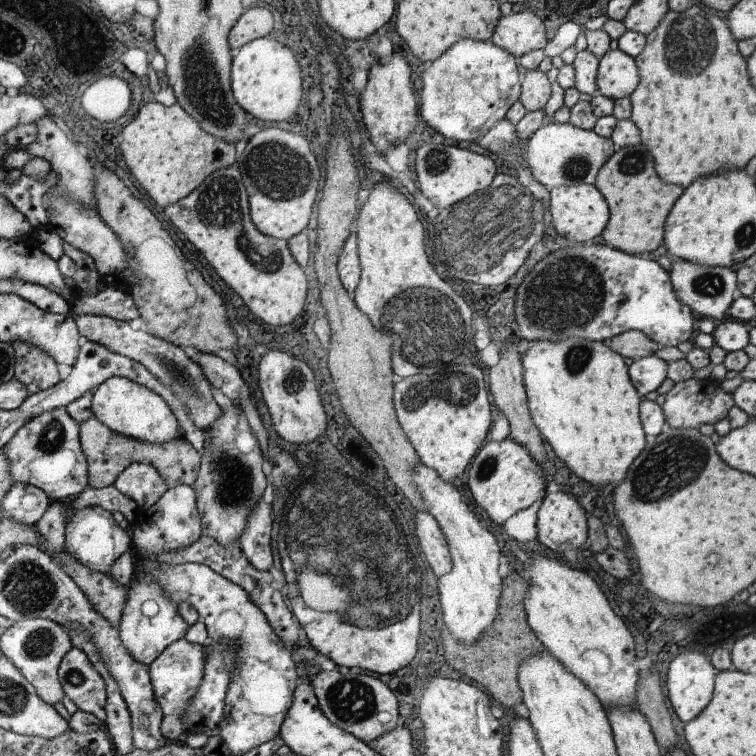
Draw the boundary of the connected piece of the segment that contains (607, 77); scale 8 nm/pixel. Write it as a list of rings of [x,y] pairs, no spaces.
[[[609,50],[599,59],[598,83],[602,96],[618,100],[629,97],[642,77],[635,57],[622,50]]]

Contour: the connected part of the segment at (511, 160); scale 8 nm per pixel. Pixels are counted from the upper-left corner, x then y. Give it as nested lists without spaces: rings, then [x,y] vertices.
[[[506,118],[500,120],[487,134],[480,136],[476,143],[484,148],[484,150],[487,150],[487,154],[495,154],[497,158],[501,158],[514,171],[520,169],[521,165],[525,165],[536,182],[548,190],[556,189],[560,186],[578,185],[580,183],[595,185],[599,171],[618,149],[615,146],[615,142],[611,139],[600,137],[592,129],[577,128],[569,123],[546,123],[527,140],[520,140],[516,126],[512,124],[512,121],[506,120]]]

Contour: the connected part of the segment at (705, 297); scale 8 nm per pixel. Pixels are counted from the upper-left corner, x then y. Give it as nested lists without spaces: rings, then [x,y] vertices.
[[[674,259],[672,265],[671,280],[675,286],[676,296],[700,316],[713,320],[724,319],[728,308],[738,295],[737,273],[730,267],[708,267],[683,259]]]

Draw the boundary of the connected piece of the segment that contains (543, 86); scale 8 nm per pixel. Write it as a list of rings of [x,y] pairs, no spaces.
[[[532,69],[523,76],[523,94],[520,95],[520,102],[527,112],[546,108],[552,94],[550,81],[547,73],[538,69]]]

